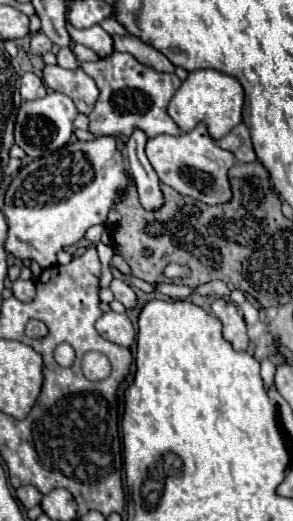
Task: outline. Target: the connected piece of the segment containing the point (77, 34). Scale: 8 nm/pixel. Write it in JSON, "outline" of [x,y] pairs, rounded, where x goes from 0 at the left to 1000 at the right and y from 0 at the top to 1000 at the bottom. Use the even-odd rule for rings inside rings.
{"outline":[[[225,40],[225,56],[232,56],[253,83],[280,83],[280,86],[307,90],[341,109],[382,106],[382,98],[389,98],[382,94],[382,71],[341,48],[321,48],[307,56],[253,56],[253,52],[232,52],[232,40]]]}

